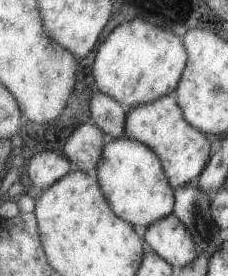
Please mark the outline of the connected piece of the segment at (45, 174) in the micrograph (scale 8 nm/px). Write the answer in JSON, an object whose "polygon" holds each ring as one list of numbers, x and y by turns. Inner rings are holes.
{"polygon":[[40,152,26,166,26,182,44,190,71,170,70,161,61,152]]}

